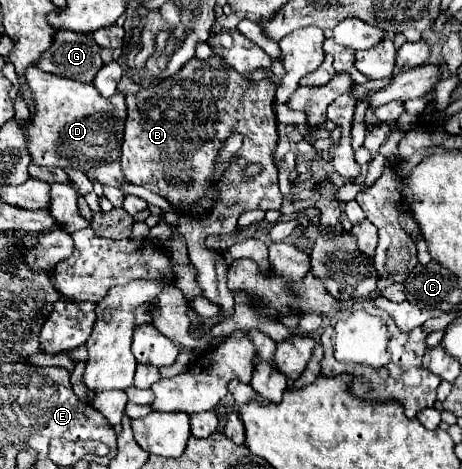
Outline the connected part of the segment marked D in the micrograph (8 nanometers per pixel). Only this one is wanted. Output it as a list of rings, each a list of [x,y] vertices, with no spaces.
[[[38,67],[26,69],[26,79],[38,103],[32,123],[24,125],[34,163],[40,167],[72,167],[88,173],[98,165],[118,161],[126,121],[124,93],[118,91],[112,97],[102,97],[92,83],[44,73]]]

